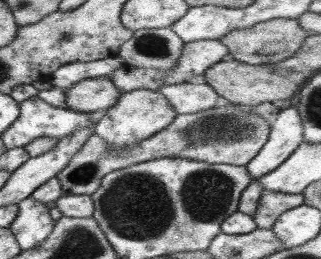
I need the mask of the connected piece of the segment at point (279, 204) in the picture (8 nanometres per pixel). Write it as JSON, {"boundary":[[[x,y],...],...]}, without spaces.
{"boundary":[[[264,190],[261,193],[254,221],[260,229],[272,230],[274,222],[285,212],[304,203],[302,194],[287,194]]]}

